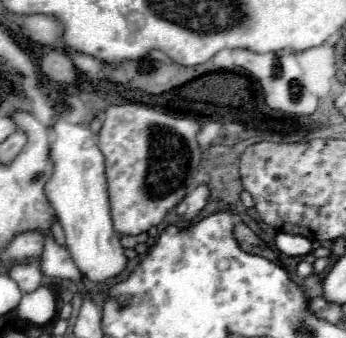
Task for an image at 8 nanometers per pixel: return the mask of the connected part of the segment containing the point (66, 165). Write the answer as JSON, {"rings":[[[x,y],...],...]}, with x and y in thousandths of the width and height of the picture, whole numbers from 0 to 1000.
{"rings":[[[173,328],[150,370],[156,417],[145,429],[150,518],[133,541],[133,583],[162,624],[185,689],[191,731],[220,790],[272,837],[301,837],[364,796],[364,754],[347,695],[324,672],[312,547],[301,512],[301,459],[283,435],[283,399],[243,364],[202,364],[197,328]]]}

